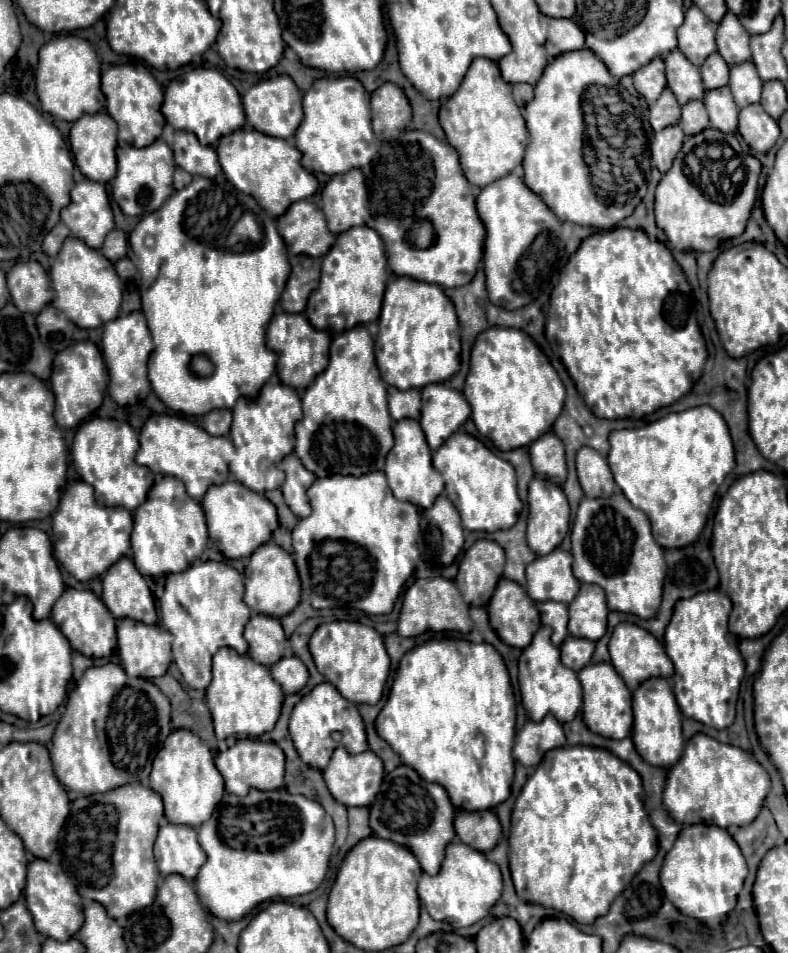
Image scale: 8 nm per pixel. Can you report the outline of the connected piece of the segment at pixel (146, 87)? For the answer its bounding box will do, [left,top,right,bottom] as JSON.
[102,63,164,147]

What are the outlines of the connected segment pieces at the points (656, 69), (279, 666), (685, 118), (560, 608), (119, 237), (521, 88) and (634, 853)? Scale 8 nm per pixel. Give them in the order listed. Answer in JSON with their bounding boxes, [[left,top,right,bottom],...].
[[634,57,666,101],[270,657,308,695],[680,101,710,135],[538,601,568,647],[100,229,128,263],[514,83,532,105],[508,747,658,925]]

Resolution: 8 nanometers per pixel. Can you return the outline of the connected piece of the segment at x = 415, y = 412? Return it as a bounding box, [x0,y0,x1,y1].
[388,387,420,421]

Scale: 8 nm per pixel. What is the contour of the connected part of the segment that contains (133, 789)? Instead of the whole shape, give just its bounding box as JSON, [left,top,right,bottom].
[60,785,162,919]

